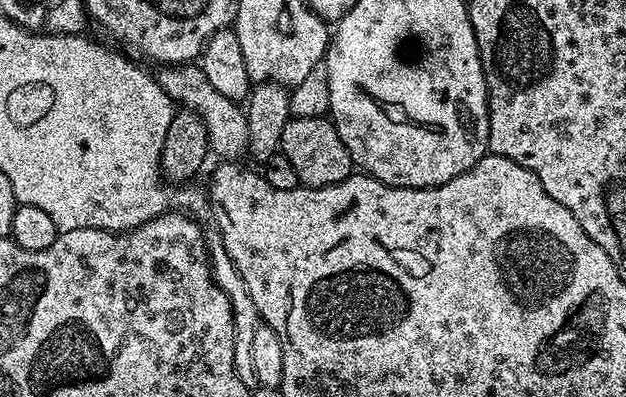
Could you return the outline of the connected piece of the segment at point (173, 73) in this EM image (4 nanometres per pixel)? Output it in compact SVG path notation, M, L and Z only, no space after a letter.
M193 63L180 65L165 65L156 72L157 84L167 93L167 97L173 99L174 104L180 105L184 110L193 111L201 116L201 120L207 125L207 137L209 138L209 150L221 161L237 161L244 156L249 149L248 141L248 117L246 108L238 100L223 97L211 86L211 81L201 71L200 66Z

